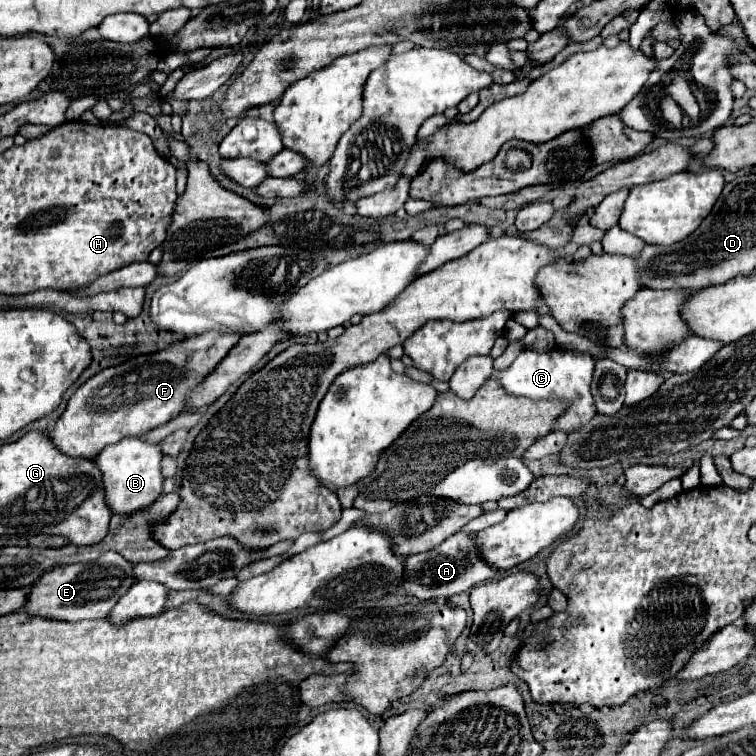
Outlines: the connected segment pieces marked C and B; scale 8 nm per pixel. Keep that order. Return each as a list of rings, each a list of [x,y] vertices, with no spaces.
[[[525,349],[517,355],[517,359],[513,361],[513,365],[505,371],[493,373],[495,379],[501,381],[501,385],[507,389],[507,393],[511,395],[519,395],[519,397],[527,397],[527,399],[567,399],[571,405],[567,409],[565,415],[561,415],[553,429],[563,429],[565,433],[569,433],[573,427],[587,423],[595,413],[595,401],[593,395],[589,391],[591,379],[593,379],[593,367],[595,361],[587,355],[573,355],[569,351],[545,351],[545,353],[537,353],[531,349]]]
[[[127,437],[115,445],[107,445],[97,457],[95,465],[103,473],[103,489],[105,489],[105,503],[113,515],[127,515],[137,509],[151,505],[163,485],[161,477],[161,449],[159,445],[151,445],[141,441],[139,437]]]

